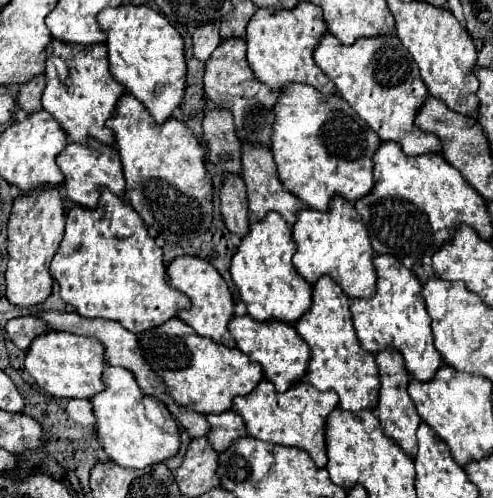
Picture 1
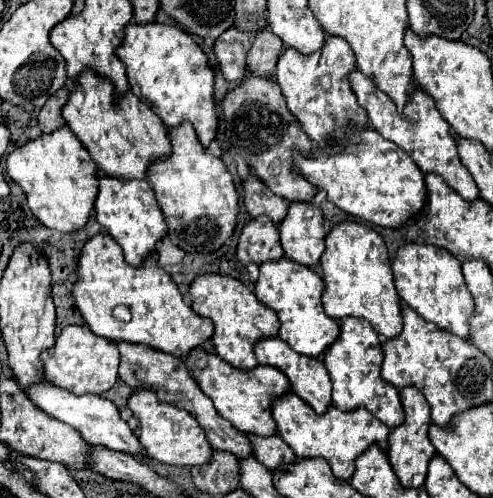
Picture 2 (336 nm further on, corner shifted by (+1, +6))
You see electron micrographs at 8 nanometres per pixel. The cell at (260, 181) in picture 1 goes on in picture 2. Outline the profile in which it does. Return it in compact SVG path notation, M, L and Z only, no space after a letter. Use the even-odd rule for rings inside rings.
M309 201L289 203L289 211L285 219L277 225L281 233L281 245L283 245L285 257L301 265L317 267L319 257L325 249L323 221L325 219L319 205Z

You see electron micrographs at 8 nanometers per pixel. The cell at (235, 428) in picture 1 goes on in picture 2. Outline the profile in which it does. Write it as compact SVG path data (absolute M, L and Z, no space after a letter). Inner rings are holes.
M249 433L247 437L249 437L249 443L253 445L253 455L257 457L257 461L263 463L271 471L285 463L291 463L295 459L289 445L285 445L285 441L281 437L277 439L277 433L269 435L269 437L259 437L259 435Z

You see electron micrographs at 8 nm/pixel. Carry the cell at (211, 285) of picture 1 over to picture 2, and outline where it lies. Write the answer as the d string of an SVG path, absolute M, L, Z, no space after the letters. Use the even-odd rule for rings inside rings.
M217 273L197 275L189 285L189 297L191 297L193 311L199 313L201 317L209 317L215 325L211 341L217 355L239 369L255 367L257 365L253 353L255 341L263 337L273 337L279 331L279 319L275 311L261 305L257 297L239 279L233 279L229 275L217 275Z

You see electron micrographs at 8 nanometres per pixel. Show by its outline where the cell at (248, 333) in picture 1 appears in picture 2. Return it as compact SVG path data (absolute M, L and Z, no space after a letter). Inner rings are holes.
M265 337L263 341L255 343L255 355L261 365L273 365L279 371L283 371L291 383L291 391L297 393L305 403L309 403L317 413L327 411L327 407L331 405L331 381L329 381L329 373L327 373L325 365L321 363L321 359L295 353L279 337Z

